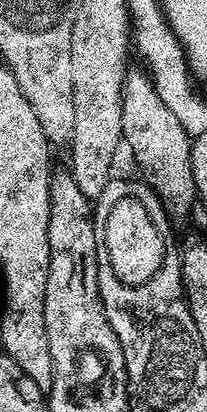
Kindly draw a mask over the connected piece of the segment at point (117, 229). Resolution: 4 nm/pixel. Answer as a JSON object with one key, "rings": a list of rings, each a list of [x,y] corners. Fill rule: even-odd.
{"rings":[[[136,198],[119,200],[104,219],[103,248],[109,258],[108,265],[118,280],[127,285],[144,284],[163,265],[167,245],[159,231],[160,227],[150,218],[144,204]]]}

